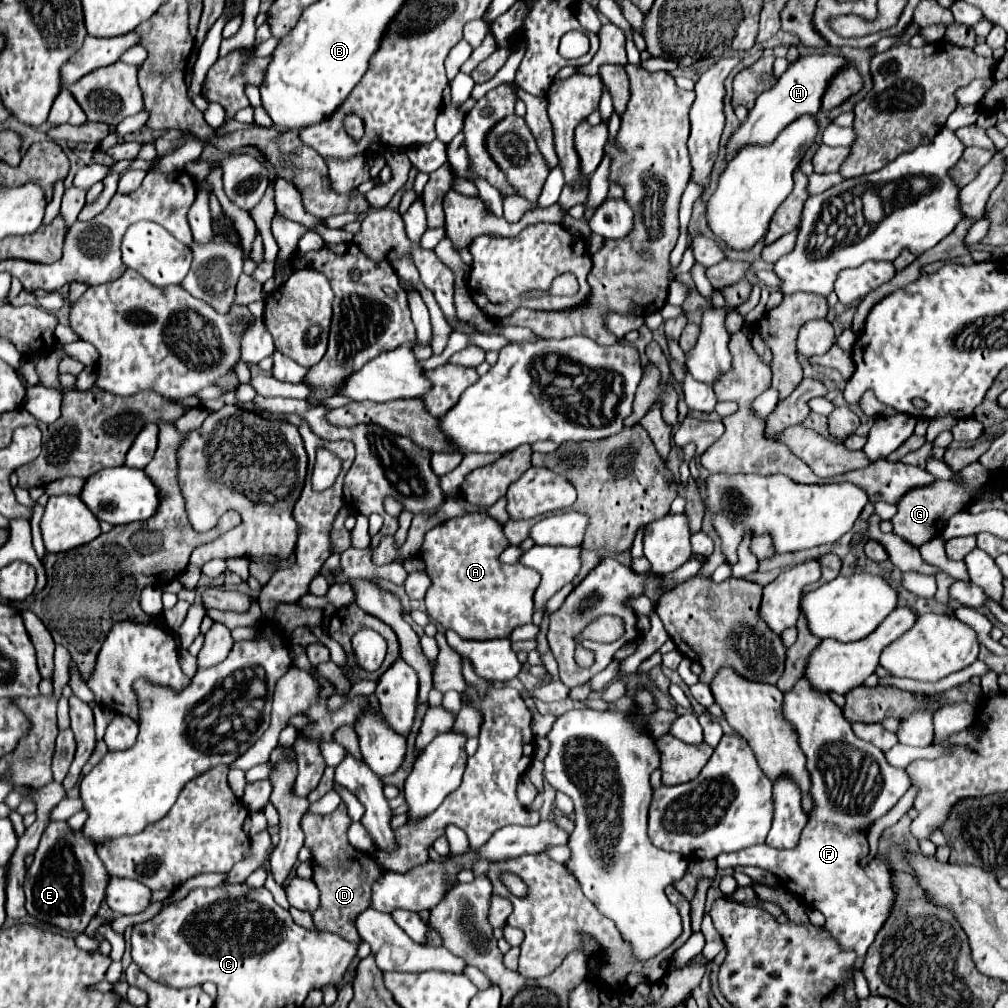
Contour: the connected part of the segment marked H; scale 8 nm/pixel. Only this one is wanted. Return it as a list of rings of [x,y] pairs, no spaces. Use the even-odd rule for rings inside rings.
[[[808,55],[798,59],[794,65],[786,69],[786,73],[776,81],[776,85],[768,91],[764,91],[758,99],[756,105],[750,109],[748,117],[740,127],[732,133],[732,137],[726,143],[726,163],[746,145],[770,145],[786,125],[796,121],[802,115],[814,115],[820,109],[820,99],[822,93],[826,91],[826,85],[830,77],[840,69],[846,67],[848,63],[842,57],[836,55]]]

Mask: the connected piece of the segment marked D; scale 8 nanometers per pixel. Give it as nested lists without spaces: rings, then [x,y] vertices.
[[[342,802],[330,815],[304,815],[302,831],[306,835],[306,847],[312,849],[313,881],[320,889],[320,907],[312,913],[314,925],[320,931],[338,933],[342,939],[354,943],[358,941],[358,931],[354,929],[354,917],[370,907],[372,883],[382,875],[382,867],[370,859],[368,853],[356,851],[346,841],[346,829],[350,827],[350,817]]]

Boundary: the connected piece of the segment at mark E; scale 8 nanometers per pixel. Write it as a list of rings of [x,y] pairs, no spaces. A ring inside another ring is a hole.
[[[66,821],[48,823],[34,853],[34,861],[26,871],[26,911],[38,921],[82,933],[104,899],[106,881],[108,873],[96,855],[96,847],[90,845],[80,831],[72,831]]]

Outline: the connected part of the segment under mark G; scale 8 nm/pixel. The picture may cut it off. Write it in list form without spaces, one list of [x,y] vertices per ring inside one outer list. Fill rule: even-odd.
[[[975,462],[965,467],[958,473],[958,479],[950,479],[950,481],[938,481],[930,487],[922,487],[922,489],[912,489],[910,493],[906,493],[902,497],[902,501],[898,501],[898,513],[892,517],[892,525],[894,525],[894,533],[898,537],[902,537],[904,541],[908,541],[914,547],[924,545],[930,539],[936,539],[942,535],[942,529],[946,527],[948,519],[958,513],[964,505],[970,503],[972,493],[979,486],[985,484],[988,480],[987,470],[980,462]]]

